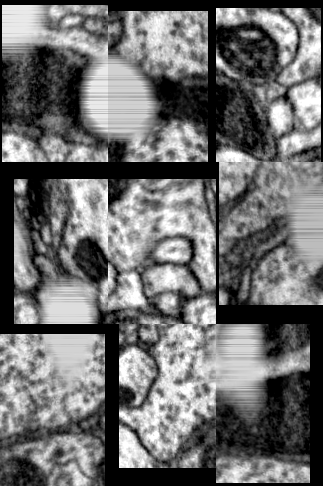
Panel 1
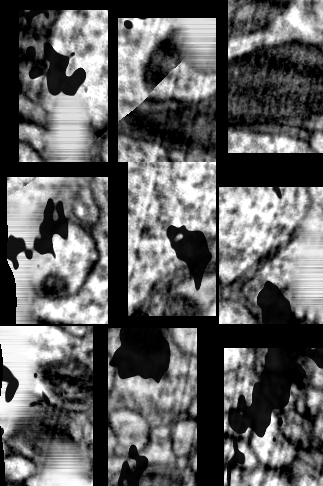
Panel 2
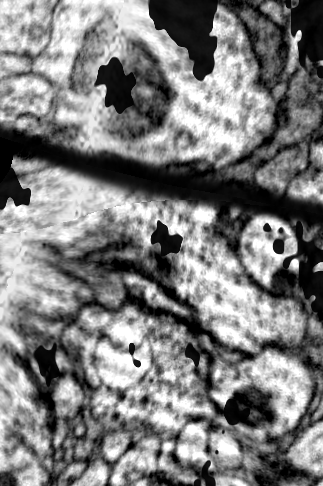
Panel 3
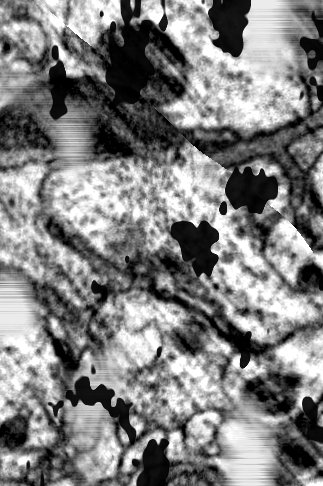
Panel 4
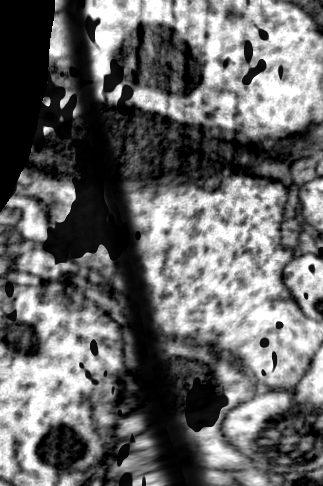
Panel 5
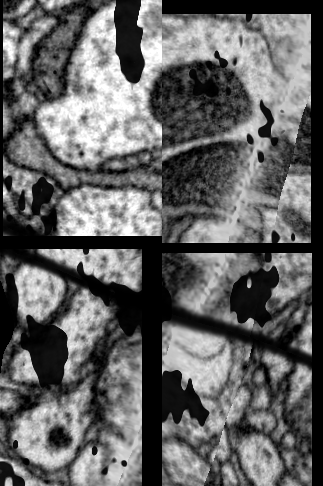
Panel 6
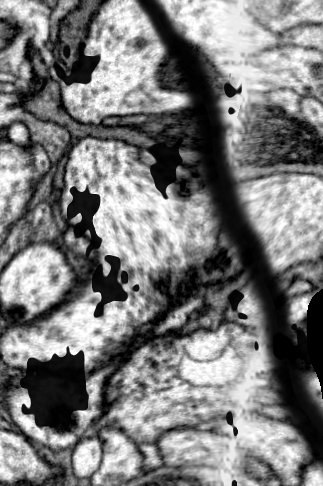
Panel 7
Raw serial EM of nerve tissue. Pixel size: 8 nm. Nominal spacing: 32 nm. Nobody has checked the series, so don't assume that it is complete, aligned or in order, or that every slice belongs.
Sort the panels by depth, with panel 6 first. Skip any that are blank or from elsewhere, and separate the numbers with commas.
6, 7, 3, 4, 2, 1, 5

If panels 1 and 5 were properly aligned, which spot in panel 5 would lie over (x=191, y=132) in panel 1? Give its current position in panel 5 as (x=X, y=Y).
(x=233, y=186)

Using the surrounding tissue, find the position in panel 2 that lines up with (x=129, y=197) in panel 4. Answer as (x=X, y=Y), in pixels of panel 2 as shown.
(x=227, y=208)

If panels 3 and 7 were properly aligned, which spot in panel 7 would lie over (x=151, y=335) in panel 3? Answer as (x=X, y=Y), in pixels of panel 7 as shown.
(x=179, y=351)

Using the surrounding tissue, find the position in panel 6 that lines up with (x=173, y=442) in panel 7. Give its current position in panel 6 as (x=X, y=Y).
(x=177, y=461)

